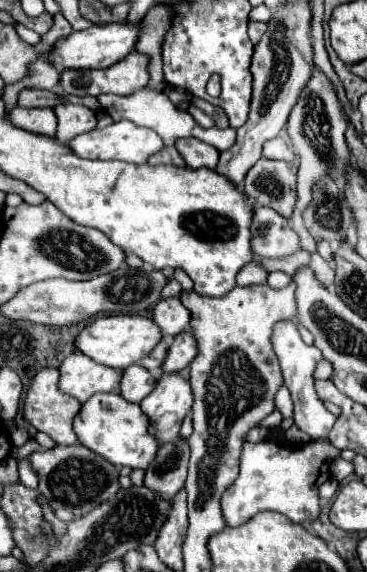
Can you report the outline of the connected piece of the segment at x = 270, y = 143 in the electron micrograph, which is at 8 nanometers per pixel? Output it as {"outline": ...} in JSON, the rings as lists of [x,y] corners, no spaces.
{"outline":[[[282,136],[264,142],[264,156],[270,160],[286,160],[286,162],[294,160],[294,152],[290,150],[288,142]]]}

